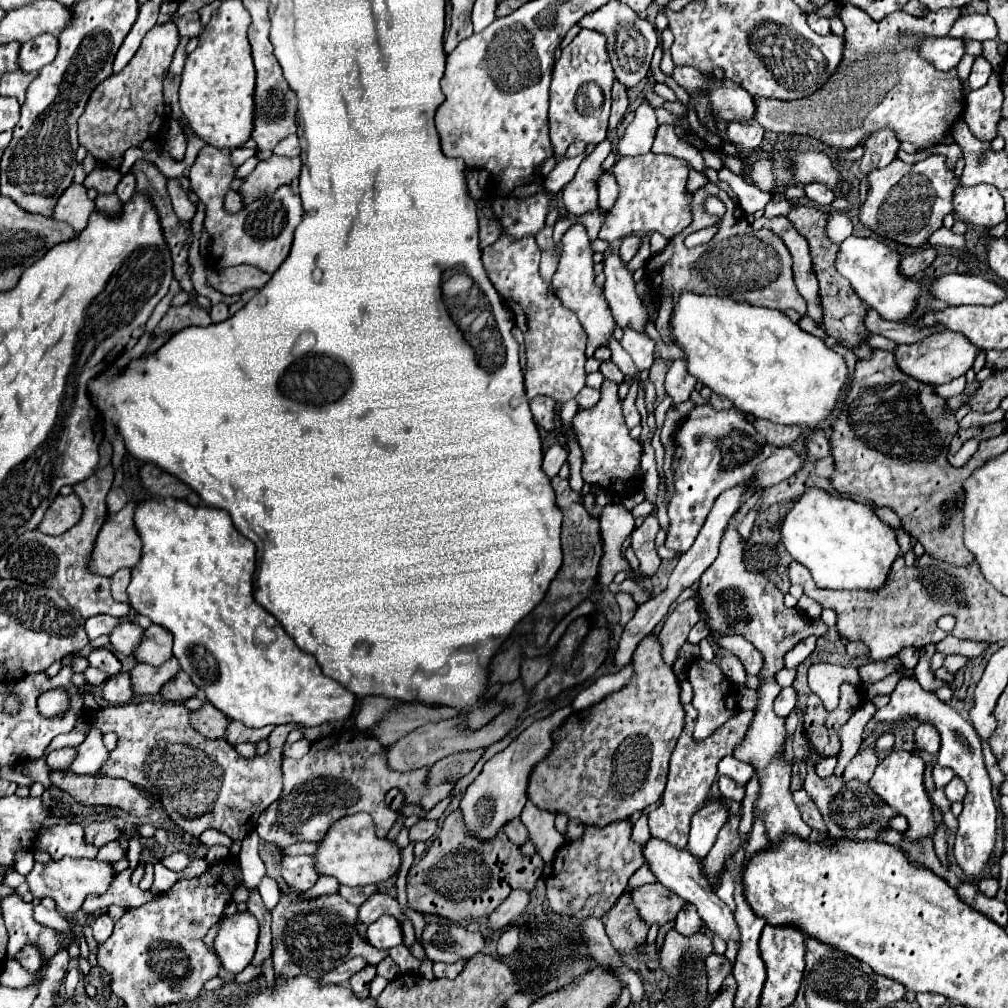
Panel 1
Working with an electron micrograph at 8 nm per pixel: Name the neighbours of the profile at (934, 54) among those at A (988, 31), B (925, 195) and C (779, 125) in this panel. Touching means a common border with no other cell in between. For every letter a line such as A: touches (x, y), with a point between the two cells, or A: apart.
A: touches (954, 37)
B: apart
C: touches (932, 62)

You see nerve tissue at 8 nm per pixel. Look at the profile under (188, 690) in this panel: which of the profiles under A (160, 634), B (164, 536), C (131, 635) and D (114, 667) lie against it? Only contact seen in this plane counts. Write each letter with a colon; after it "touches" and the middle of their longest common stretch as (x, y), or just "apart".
A: apart
B: touches (191, 679)
C: apart
D: apart

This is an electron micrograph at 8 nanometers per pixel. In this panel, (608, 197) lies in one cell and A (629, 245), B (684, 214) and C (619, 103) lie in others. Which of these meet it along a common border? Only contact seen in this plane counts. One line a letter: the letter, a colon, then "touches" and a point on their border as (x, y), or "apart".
A: apart
B: touches (618, 189)
C: apart

